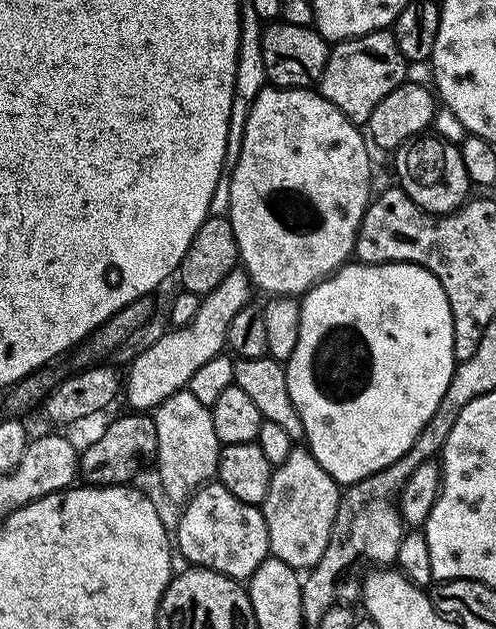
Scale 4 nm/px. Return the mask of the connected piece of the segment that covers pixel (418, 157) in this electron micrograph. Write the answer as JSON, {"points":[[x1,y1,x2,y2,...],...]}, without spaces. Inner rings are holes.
{"points":[[421,135,407,146,408,154,400,165,400,181,408,197,428,215,447,215,455,213,461,205,469,200,470,182,462,155,455,144,443,141,440,137]]}

